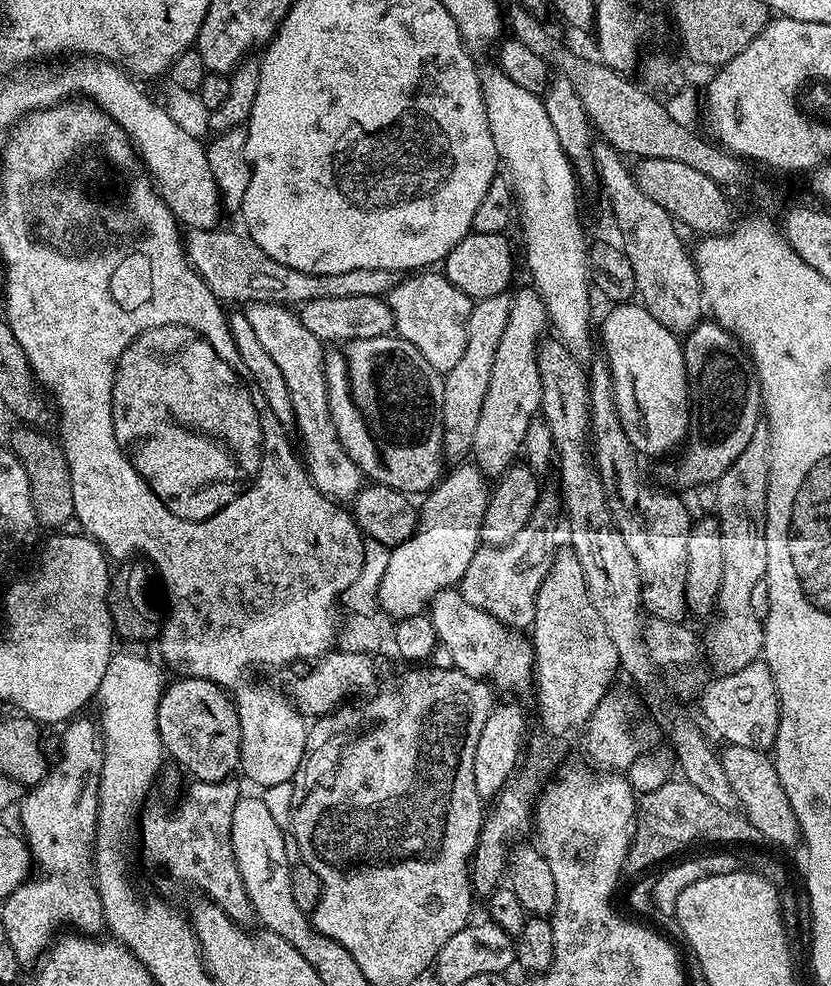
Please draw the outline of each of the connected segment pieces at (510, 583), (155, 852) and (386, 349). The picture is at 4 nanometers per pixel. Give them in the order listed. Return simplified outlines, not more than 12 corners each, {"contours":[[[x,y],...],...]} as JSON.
{"contours":[[[541,495],[510,542],[477,548],[458,590],[510,628],[534,622],[562,504]],[[189,783],[139,817],[144,864],[237,924],[252,902],[232,845],[242,791]],[[402,337],[329,359],[328,409],[369,481],[445,475],[443,375]]]}

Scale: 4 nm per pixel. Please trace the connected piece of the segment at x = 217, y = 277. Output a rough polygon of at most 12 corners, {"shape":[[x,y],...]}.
{"shape":[[224,226],[183,233],[225,305],[385,297],[390,270],[310,274]]}

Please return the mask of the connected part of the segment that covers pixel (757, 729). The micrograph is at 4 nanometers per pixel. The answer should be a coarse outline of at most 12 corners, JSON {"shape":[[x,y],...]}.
{"shape":[[763,659],[707,685],[707,723],[768,752],[780,699]]}

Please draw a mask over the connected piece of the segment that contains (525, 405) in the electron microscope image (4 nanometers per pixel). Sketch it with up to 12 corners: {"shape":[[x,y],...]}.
{"shape":[[535,287],[512,296],[470,456],[499,478],[541,411]]}

